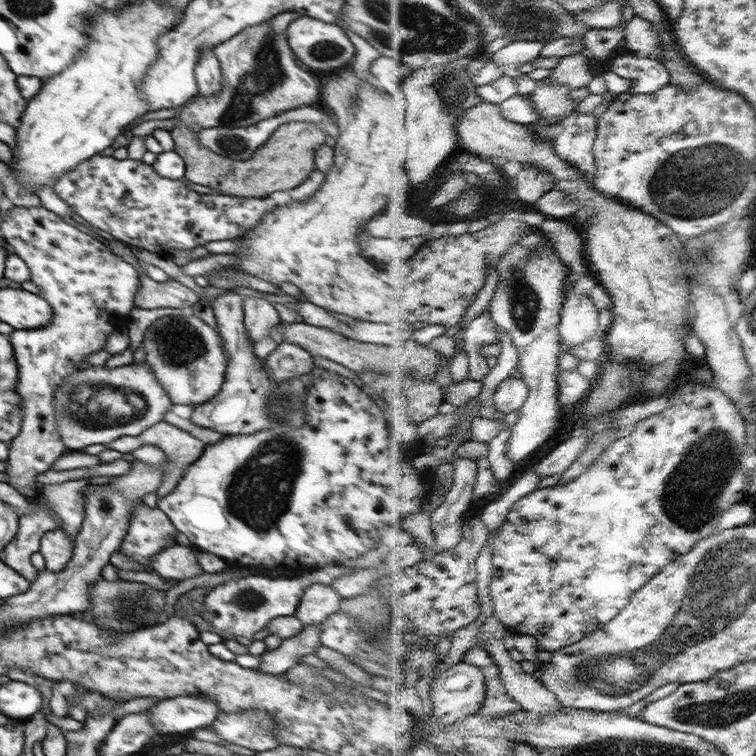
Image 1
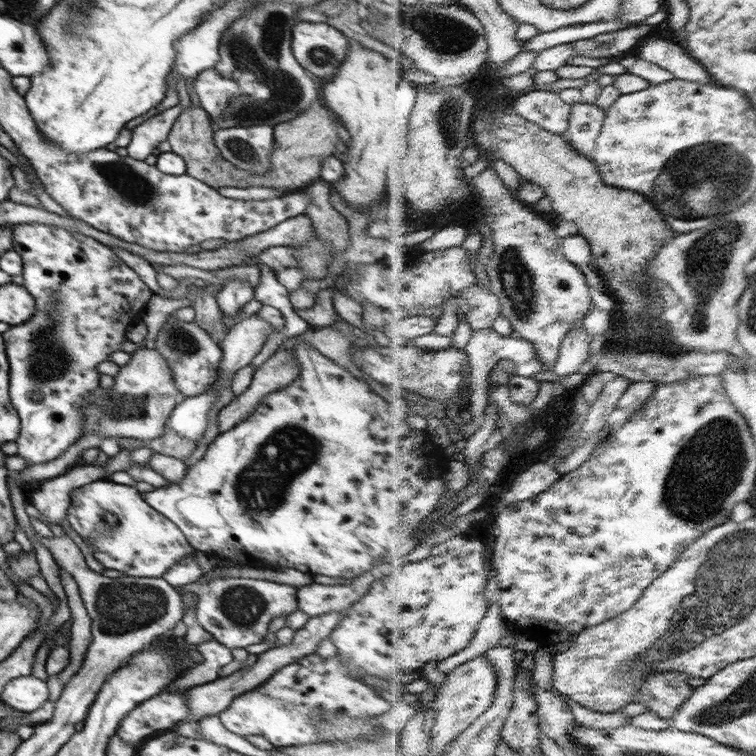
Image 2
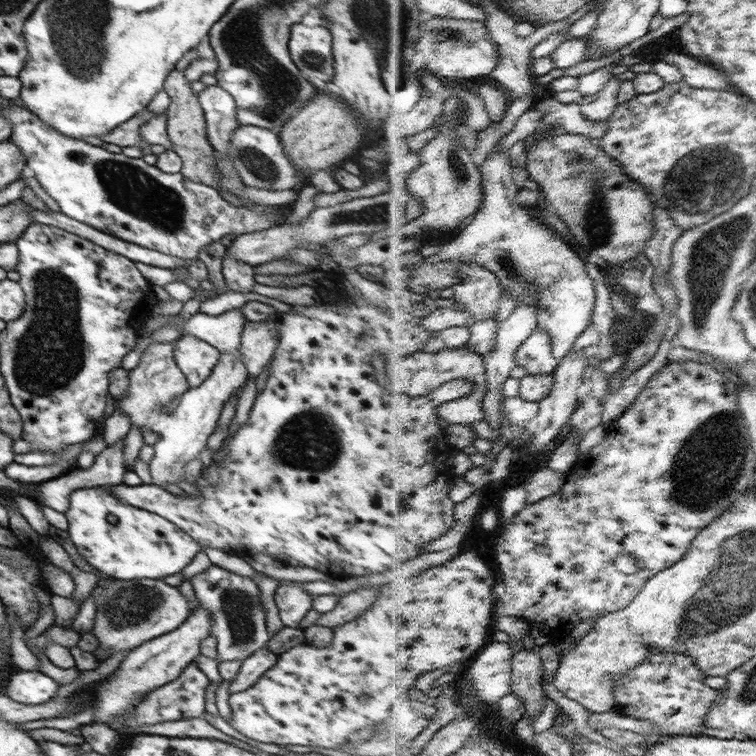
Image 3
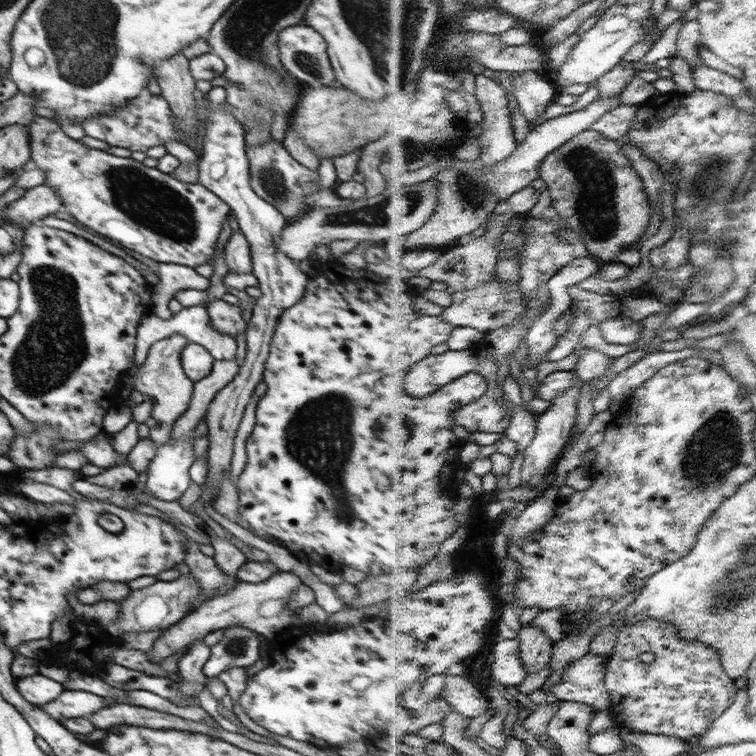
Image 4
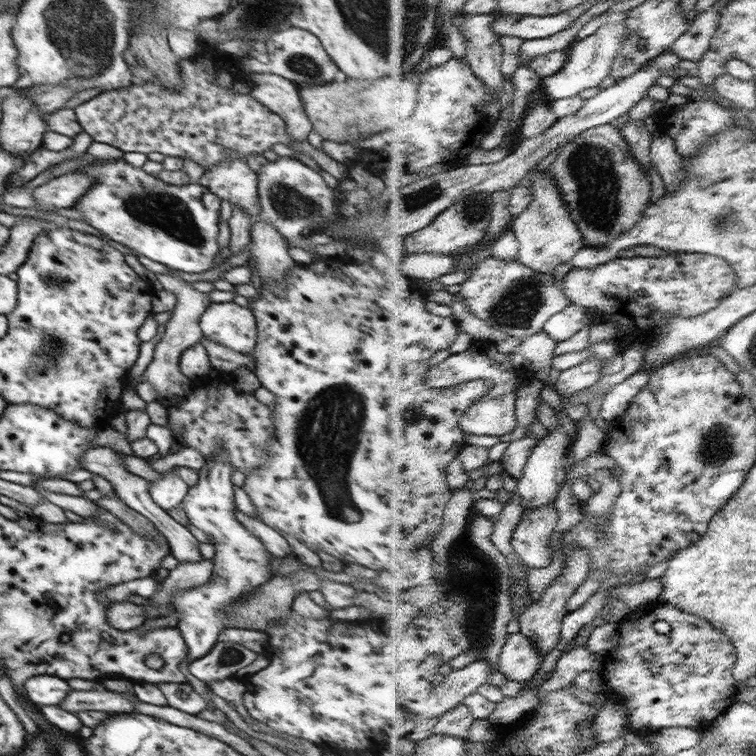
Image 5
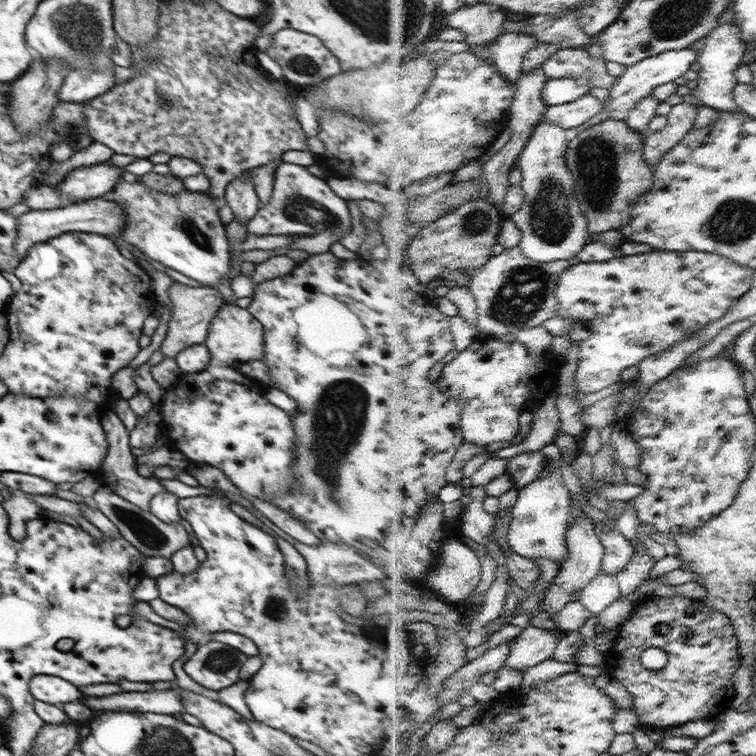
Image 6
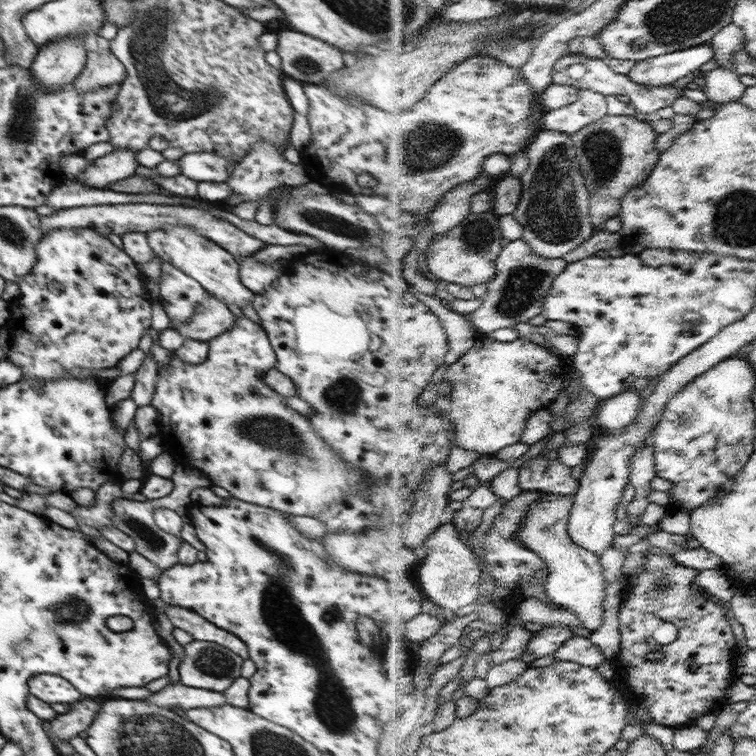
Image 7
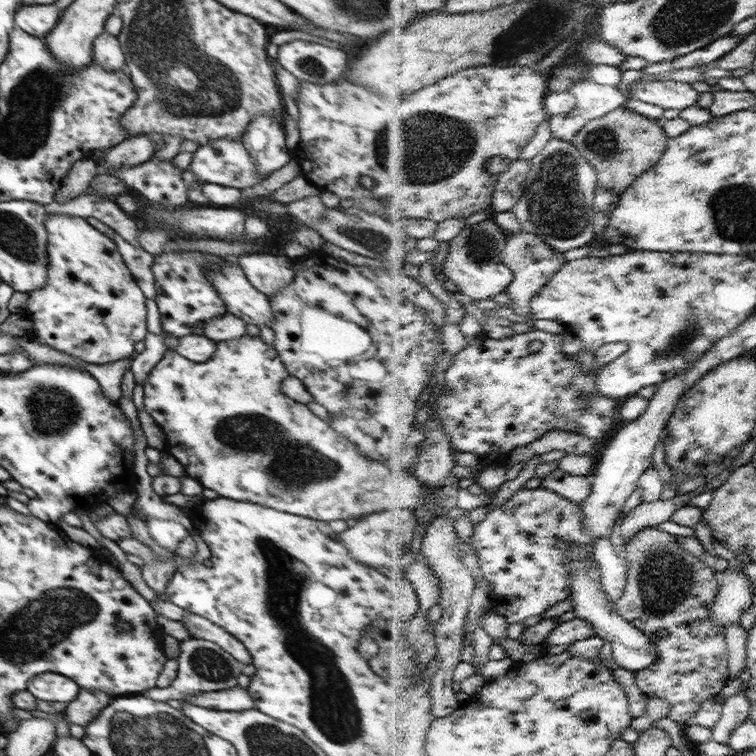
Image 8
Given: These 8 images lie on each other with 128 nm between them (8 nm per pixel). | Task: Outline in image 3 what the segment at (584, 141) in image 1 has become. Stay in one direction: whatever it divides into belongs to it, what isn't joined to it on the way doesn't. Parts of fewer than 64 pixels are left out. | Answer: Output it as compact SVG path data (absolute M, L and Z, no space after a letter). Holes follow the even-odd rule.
M615 75L602 92L599 92L596 96L584 97L580 103L588 120L604 122L614 116L619 107L618 92L620 92L622 82Z

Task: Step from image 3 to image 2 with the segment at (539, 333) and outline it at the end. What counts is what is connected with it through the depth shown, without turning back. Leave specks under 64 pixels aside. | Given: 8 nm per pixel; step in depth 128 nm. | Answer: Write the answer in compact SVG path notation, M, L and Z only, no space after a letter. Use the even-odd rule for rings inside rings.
M487 328L486 330L474 331L467 347L466 352L470 355L470 363L472 363L473 373L471 374L471 380L473 380L472 388L472 401L470 403L470 410L473 413L472 420L466 425L459 425L459 433L462 433L466 440L469 440L473 435L477 433L479 428L483 425L487 419L487 408L489 401L491 400L490 383L488 374L492 372L494 366L500 362L500 360L513 361L520 370L520 374L531 377L543 370L549 370L538 357L538 352L535 352L535 344L519 336L508 336L496 332L494 328Z

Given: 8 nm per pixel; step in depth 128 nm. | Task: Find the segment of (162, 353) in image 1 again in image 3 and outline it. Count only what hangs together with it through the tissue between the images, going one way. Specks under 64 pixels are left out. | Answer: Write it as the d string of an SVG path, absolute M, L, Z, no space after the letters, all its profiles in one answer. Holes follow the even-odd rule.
M180 335L174 345L174 359L185 374L189 388L200 386L212 372L221 356L214 346L192 335Z

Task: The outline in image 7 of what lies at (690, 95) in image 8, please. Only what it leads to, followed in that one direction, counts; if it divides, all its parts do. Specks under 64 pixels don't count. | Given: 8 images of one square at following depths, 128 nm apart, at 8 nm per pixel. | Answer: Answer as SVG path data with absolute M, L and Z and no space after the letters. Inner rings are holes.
M570 54L563 56L555 66L554 83L564 86L578 86L582 89L595 89L598 92L616 94L618 96L627 95L631 98L631 103L639 111L637 116L646 121L656 117L656 112L672 106L676 100L686 97L686 88L678 88L675 84L662 86L650 86L649 84L638 84L629 74L619 74L610 66L606 59L590 58L584 55Z

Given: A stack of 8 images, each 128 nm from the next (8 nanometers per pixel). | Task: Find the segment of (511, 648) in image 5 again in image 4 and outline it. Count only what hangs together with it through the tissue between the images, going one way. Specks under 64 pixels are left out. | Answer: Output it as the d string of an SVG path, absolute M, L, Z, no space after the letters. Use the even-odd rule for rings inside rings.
M520 636L514 639L499 639L489 661L491 678L497 679L506 687L519 688L530 675L522 660Z

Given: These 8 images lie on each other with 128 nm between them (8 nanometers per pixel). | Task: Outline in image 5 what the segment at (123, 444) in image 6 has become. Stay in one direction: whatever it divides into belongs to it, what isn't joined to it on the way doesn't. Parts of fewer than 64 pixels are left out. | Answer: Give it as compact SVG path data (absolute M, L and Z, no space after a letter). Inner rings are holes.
M96 446L89 451L86 451L81 456L81 468L89 470L94 475L99 474L108 479L108 482L112 485L113 492L116 492L118 496L124 501L132 510L139 512L142 516L145 516L152 522L152 524L161 532L166 538L169 544L171 555L177 558L179 562L200 562L203 560L200 555L200 541L198 541L187 527L178 523L172 519L172 516L168 515L163 508L160 508L150 495L150 486L152 484L137 475L130 473L124 465L122 465L123 453L112 449L111 447L99 447Z

